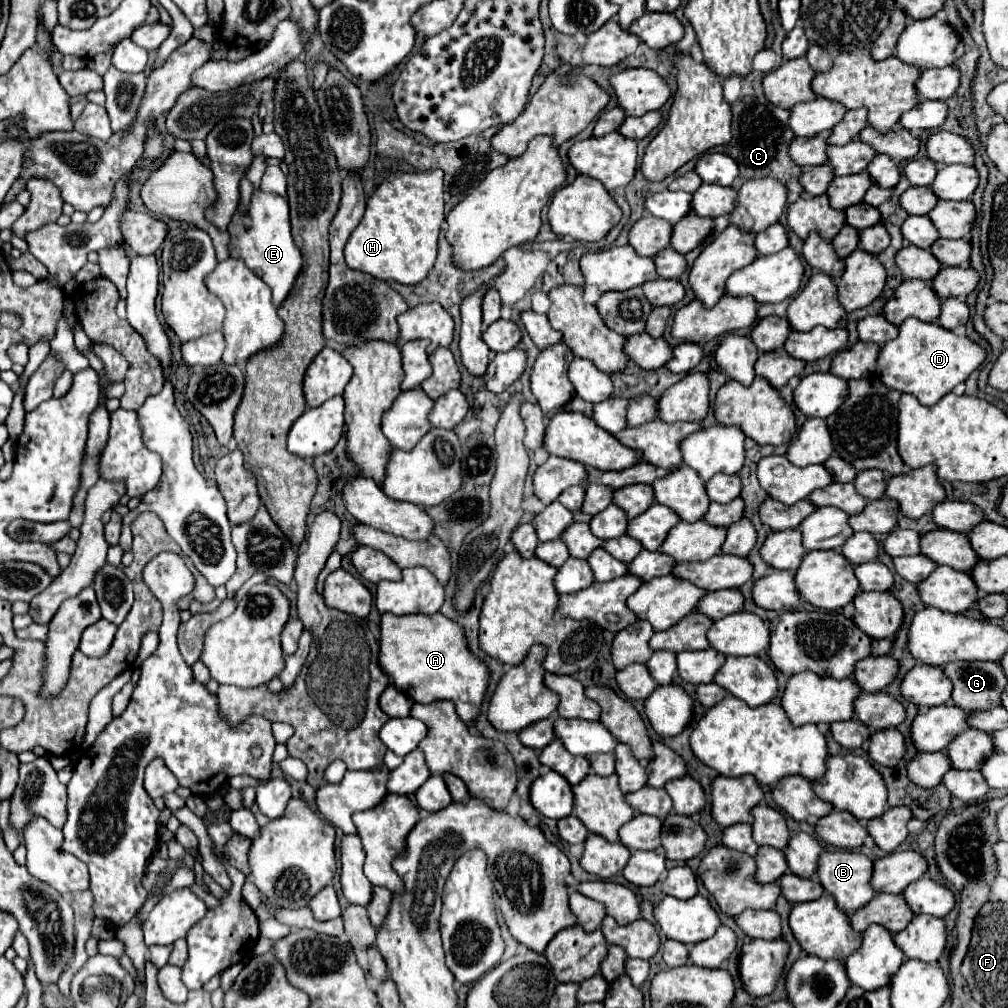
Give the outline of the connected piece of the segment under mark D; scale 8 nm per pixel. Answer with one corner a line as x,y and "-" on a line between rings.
908,318
900,324
898,336
880,348
876,372
888,388
916,396
922,406
934,406
956,384
964,382
984,362
984,358
984,348
966,336
956,336
938,324

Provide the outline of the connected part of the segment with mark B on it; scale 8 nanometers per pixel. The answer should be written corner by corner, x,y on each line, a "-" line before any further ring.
822,852
816,868
816,878
820,880
824,892
828,892
836,900
836,906
844,914
852,914
872,900
874,890
870,886
870,874
872,860
858,852

